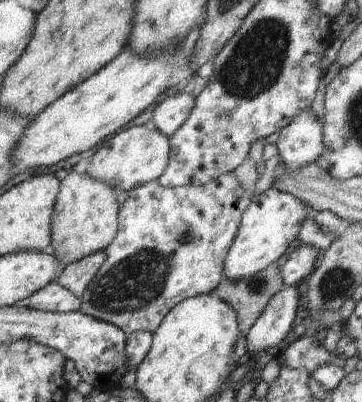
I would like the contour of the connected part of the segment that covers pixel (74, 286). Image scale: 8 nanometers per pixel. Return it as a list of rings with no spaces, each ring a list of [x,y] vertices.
[[[100,251],[93,255],[71,262],[63,269],[58,282],[80,298],[89,282],[97,275],[97,270],[103,265],[105,252]]]

